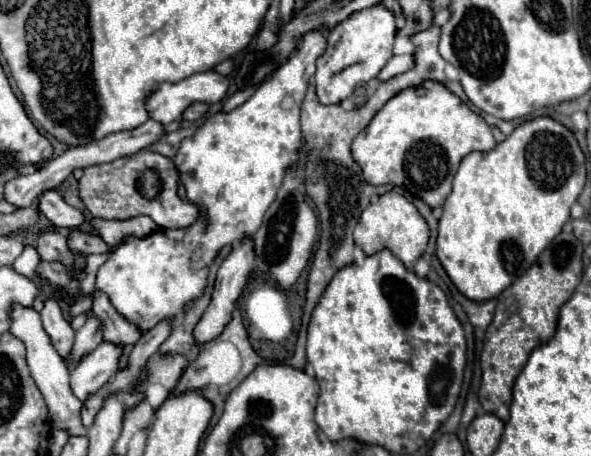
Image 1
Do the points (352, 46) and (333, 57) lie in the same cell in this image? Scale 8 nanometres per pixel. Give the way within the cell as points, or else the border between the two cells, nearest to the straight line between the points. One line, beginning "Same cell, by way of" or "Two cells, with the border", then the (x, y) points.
Same cell, by way of (341, 51)

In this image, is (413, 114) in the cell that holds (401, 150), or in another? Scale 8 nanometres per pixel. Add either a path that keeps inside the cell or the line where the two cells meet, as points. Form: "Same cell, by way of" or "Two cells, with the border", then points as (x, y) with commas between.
Same cell, by way of (402, 149), (394, 134)

